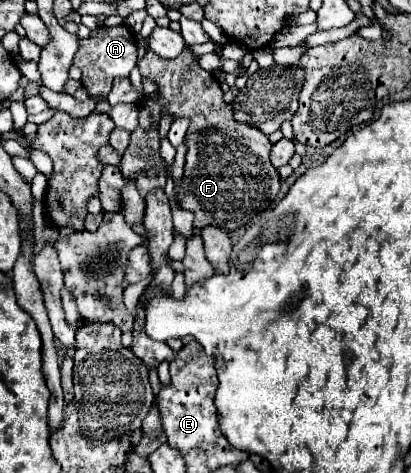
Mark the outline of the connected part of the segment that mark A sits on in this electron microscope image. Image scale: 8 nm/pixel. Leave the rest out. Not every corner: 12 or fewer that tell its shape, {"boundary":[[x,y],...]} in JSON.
{"boundary":[[100,26],[80,40],[74,66],[90,96],[136,66],[126,26]]}

